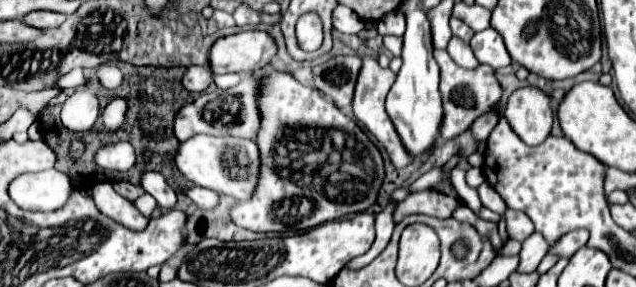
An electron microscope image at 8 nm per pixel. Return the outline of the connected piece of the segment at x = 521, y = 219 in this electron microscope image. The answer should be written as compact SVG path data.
M508 210L506 212L506 230L508 230L510 238L524 242L532 234L532 222L526 214L516 212L516 210Z

